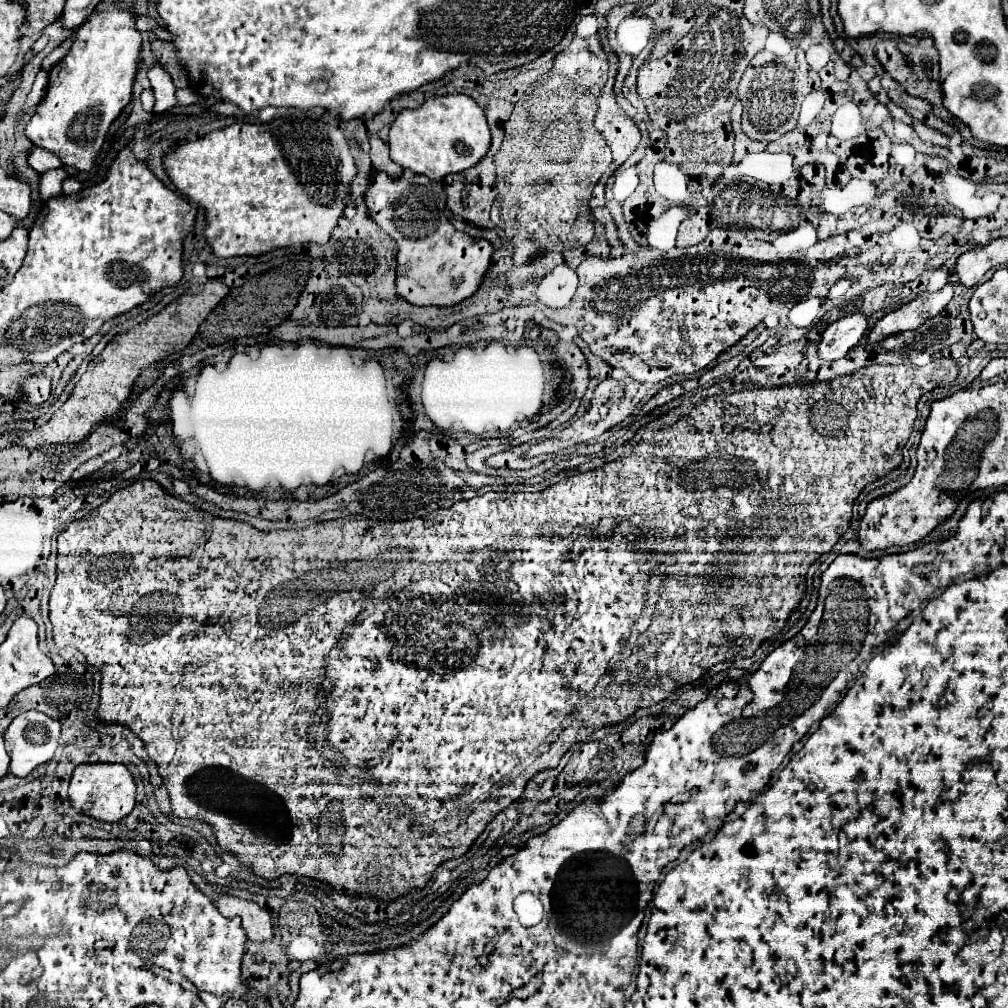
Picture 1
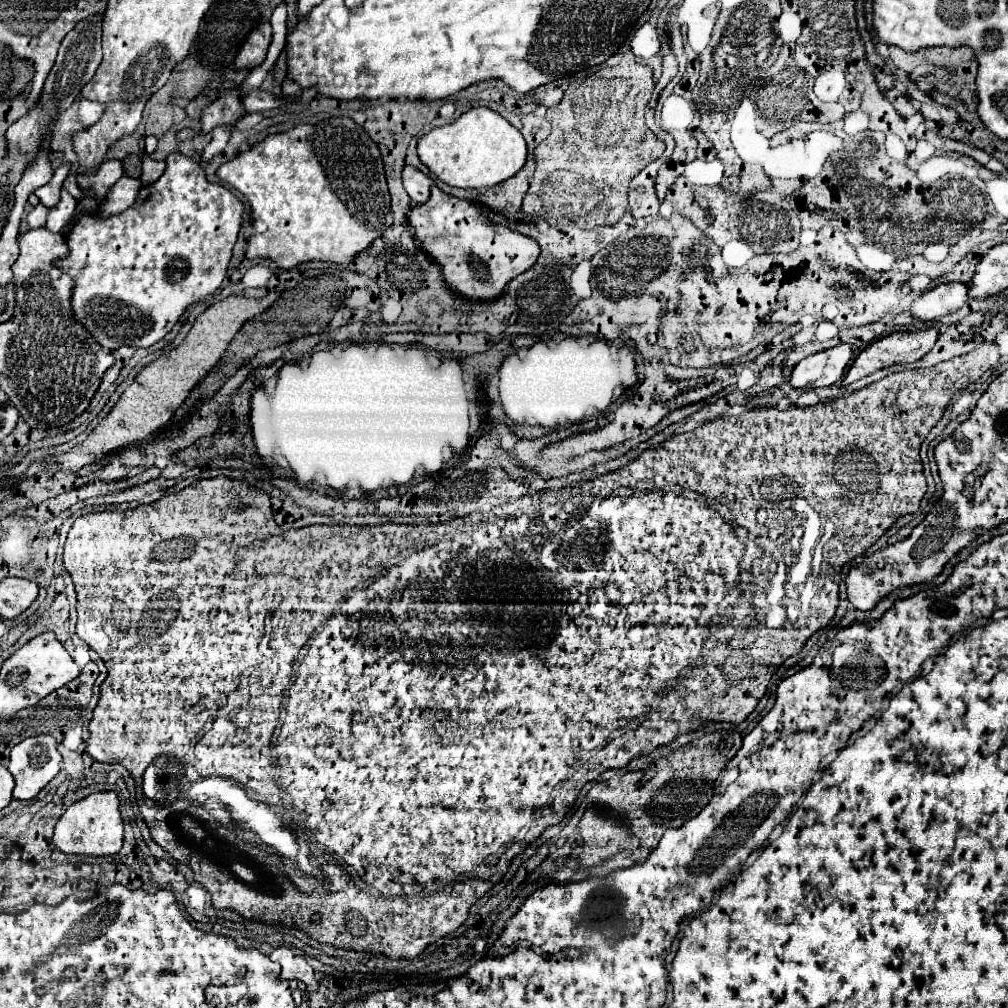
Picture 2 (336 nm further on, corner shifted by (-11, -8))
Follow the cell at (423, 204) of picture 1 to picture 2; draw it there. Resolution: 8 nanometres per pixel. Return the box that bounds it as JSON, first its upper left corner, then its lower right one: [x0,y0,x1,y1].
[410,187,540,299]

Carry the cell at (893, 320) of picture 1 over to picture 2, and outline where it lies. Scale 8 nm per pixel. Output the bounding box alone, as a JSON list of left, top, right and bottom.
[842,327,938,385]

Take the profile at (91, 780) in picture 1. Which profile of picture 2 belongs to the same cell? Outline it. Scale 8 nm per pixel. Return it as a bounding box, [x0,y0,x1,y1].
[52,791,124,857]

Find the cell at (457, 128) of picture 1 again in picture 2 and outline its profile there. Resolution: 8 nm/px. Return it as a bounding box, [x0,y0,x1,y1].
[418,107,526,189]

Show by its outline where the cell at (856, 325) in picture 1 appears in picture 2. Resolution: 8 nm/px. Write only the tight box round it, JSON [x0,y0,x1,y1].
[788,343,852,389]

